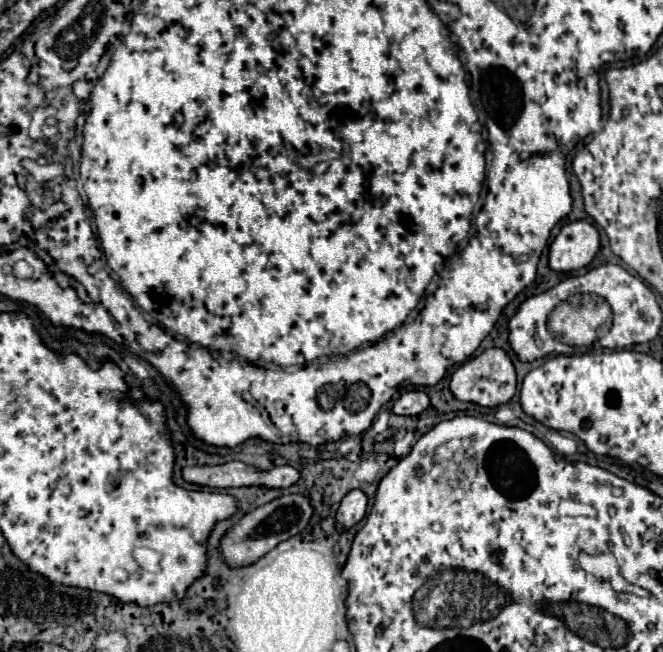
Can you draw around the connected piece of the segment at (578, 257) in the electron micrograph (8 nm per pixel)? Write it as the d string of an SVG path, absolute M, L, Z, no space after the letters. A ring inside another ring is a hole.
M576 220L562 226L560 234L550 244L548 264L556 272L578 270L588 266L598 250L600 250L598 230L586 220Z

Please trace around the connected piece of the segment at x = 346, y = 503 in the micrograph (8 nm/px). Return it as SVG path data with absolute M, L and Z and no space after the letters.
M350 490L350 492L344 496L344 500L342 500L340 508L338 508L336 518L338 518L338 522L340 522L344 528L352 528L352 526L356 526L356 524L364 518L366 508L368 508L368 498L366 498L366 494L364 494L362 490Z

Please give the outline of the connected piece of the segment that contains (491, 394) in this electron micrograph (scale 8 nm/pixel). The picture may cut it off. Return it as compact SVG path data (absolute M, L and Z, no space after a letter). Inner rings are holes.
M488 348L451 374L449 388L458 400L480 404L487 408L500 406L508 402L516 392L514 366L502 348Z

